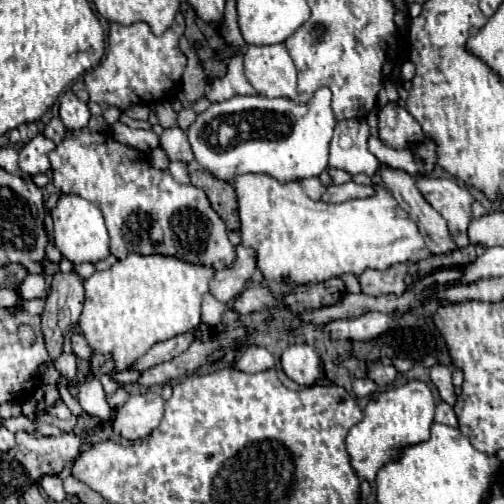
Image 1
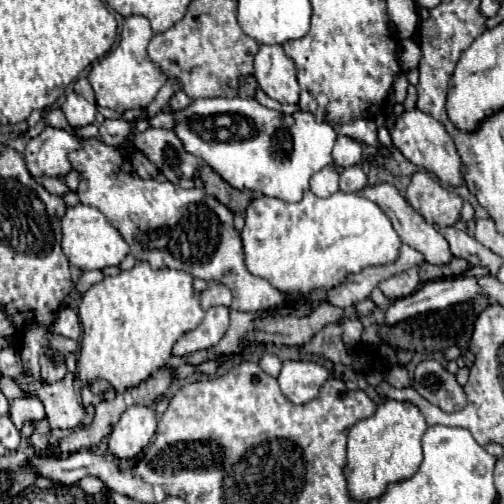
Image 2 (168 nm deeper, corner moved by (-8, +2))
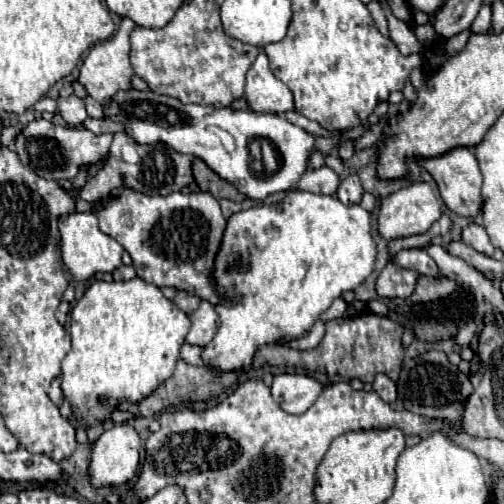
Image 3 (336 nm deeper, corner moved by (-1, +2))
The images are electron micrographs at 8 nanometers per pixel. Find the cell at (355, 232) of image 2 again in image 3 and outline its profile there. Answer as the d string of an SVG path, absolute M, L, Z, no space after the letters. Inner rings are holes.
M289 190L277 204L247 208L233 214L227 220L227 230L213 268L217 290L227 292L227 298L221 306L215 306L221 326L215 338L203 348L203 358L219 372L251 366L257 346L309 332L319 314L325 312L341 292L355 290L373 272L375 258L377 244L373 240L371 214L359 204L345 206L337 196Z

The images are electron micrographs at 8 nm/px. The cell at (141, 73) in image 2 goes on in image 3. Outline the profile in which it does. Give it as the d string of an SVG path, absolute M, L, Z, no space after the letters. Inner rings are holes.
M123 18L117 34L113 34L109 40L105 40L101 44L95 44L91 48L91 52L87 54L87 58L83 60L83 66L79 70L79 84L83 84L87 94L103 106L109 104L109 100L113 100L113 96L119 90L133 88L131 78L135 76L135 72L133 72L133 66L129 62L129 36L131 36L133 28L135 28L135 22L129 18Z

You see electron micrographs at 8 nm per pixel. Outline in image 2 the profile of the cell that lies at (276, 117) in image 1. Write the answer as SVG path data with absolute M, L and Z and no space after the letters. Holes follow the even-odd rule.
M236 96L236 98L232 98L232 100L228 100L228 98L208 98L208 100L200 100L200 98L198 98L198 100L192 100L192 104L190 104L188 108L170 110L170 114L174 116L174 134L182 140L186 152L190 152L190 154L194 154L194 156L198 156L198 158L202 158L202 160L204 160L208 166L212 166L228 184L232 184L232 188L238 188L238 190L252 190L252 192L260 192L260 194L264 194L264 196L272 196L272 198L296 202L296 200L302 200L304 190L310 188L310 178L312 178L312 174L316 174L316 172L320 172L324 166L332 164L332 146L334 146L334 142L336 142L336 132L334 132L334 128L332 128L328 122L316 122L310 112L294 112L294 114L290 114L290 116L284 116L284 114L280 114L280 112L276 112L276 110L264 108L264 106L258 104L254 98L240 98L240 96ZM220 114L232 116L232 118L234 118L234 124L238 126L238 132L232 134L232 136L226 138L226 140L218 140L218 138L212 138L212 136L208 138L208 132L206 132L206 138L202 138L202 120L214 118L214 116L220 116Z

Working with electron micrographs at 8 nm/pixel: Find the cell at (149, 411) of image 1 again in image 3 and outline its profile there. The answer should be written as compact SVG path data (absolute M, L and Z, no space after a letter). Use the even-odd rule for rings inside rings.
M129 422L105 430L91 452L89 476L93 486L119 486L129 482L139 468L139 450L139 432Z

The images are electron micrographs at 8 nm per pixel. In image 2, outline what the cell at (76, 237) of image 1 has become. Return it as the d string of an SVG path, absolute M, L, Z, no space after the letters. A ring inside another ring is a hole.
M78 204L68 208L62 218L62 250L72 266L80 270L102 270L108 266L118 266L128 254L128 244L118 230L108 224L106 216L98 208Z

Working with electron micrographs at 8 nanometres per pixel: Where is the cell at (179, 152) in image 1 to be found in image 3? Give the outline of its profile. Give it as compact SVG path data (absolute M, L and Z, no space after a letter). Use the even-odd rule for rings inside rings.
M117 132L109 150L109 160L105 164L105 168L101 168L93 178L87 180L87 184L83 188L71 188L67 190L69 196L73 198L81 198L87 202L95 202L101 196L107 196L113 188L117 188L119 184L125 184L137 192L143 194L171 194L177 192L187 186L193 176L191 176L191 162L193 156L181 154L173 148L169 148L167 144L137 144L129 134L125 132Z

